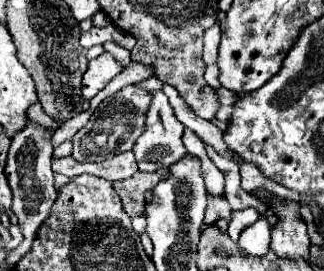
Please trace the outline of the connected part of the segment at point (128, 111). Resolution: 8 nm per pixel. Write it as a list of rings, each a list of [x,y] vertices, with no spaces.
[[[127,85],[125,89],[103,101],[91,115],[89,123],[75,133],[71,157],[81,163],[99,161],[99,159],[107,159],[109,155],[117,155],[133,149],[135,139],[145,131],[145,111],[149,103],[151,103],[149,91],[139,89],[135,85]]]

